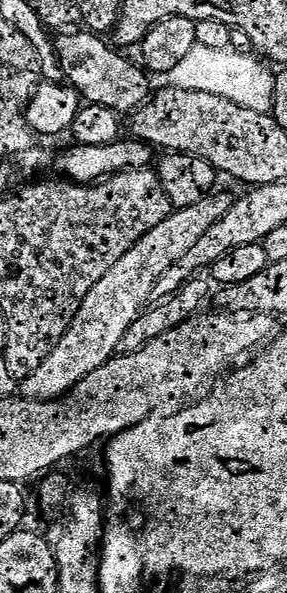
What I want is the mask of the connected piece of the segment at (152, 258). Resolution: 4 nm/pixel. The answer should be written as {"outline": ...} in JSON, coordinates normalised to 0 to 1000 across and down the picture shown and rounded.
{"outline":[[[749,322],[697,342],[669,342],[669,349],[606,352],[585,369],[557,376],[557,383],[530,383],[530,390],[474,408],[460,423],[422,433],[376,455],[376,464],[362,464],[362,470],[348,470],[348,477],[307,491],[223,572],[153,605],[146,616],[80,641],[80,661],[111,673],[199,675],[401,600],[415,594],[411,580],[436,572],[439,560],[491,531],[495,519],[526,511],[557,467],[693,408],[697,400],[812,349],[819,337],[819,327]]]}

